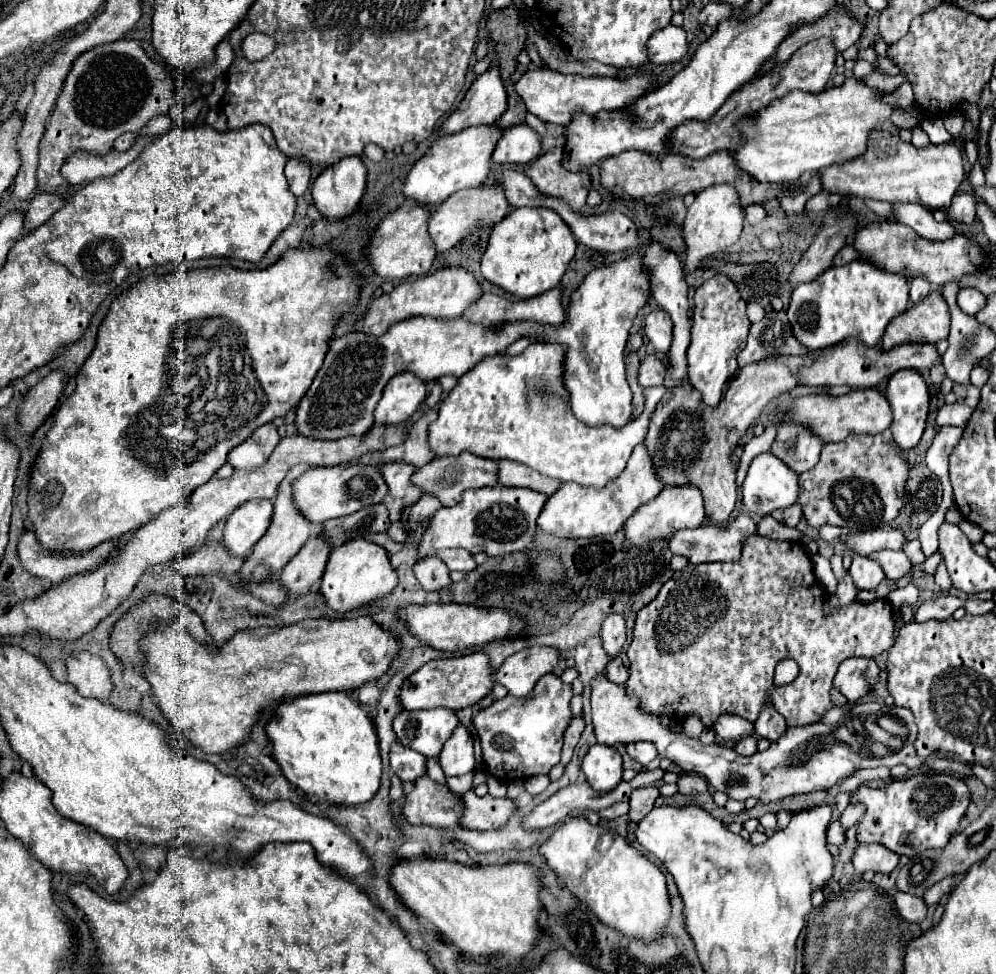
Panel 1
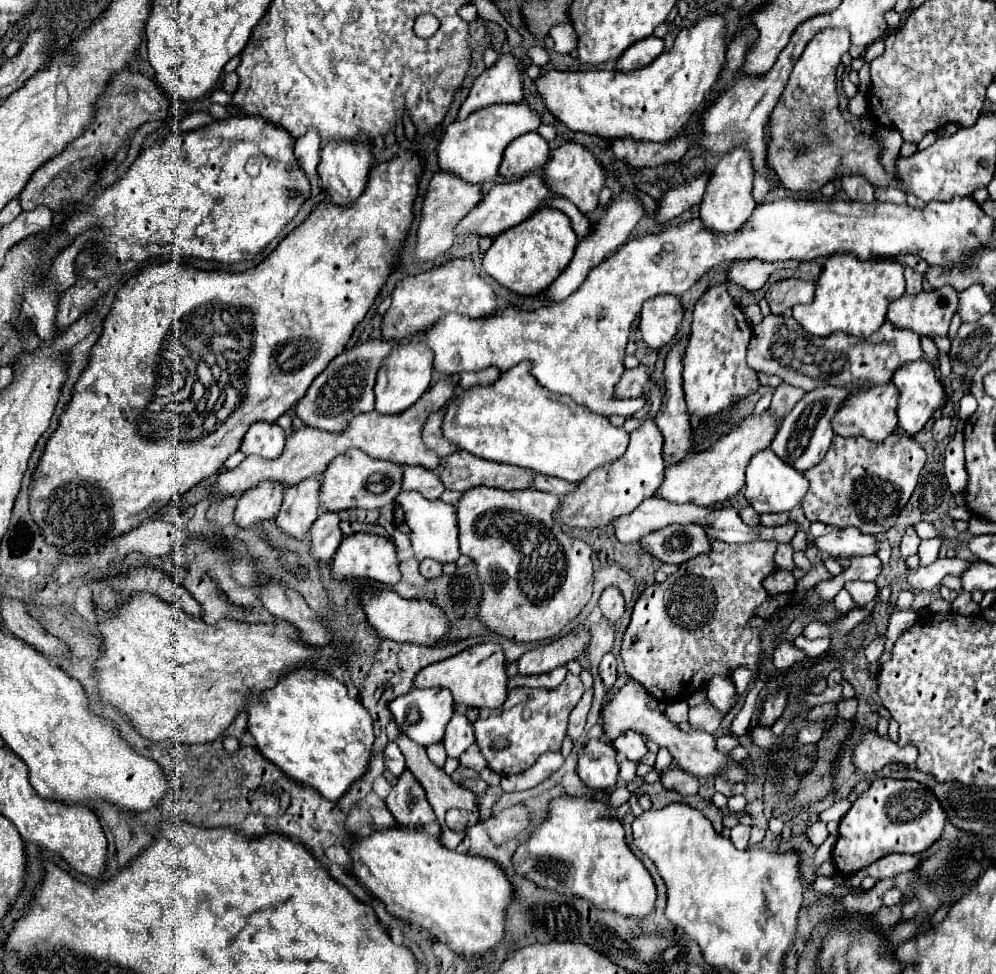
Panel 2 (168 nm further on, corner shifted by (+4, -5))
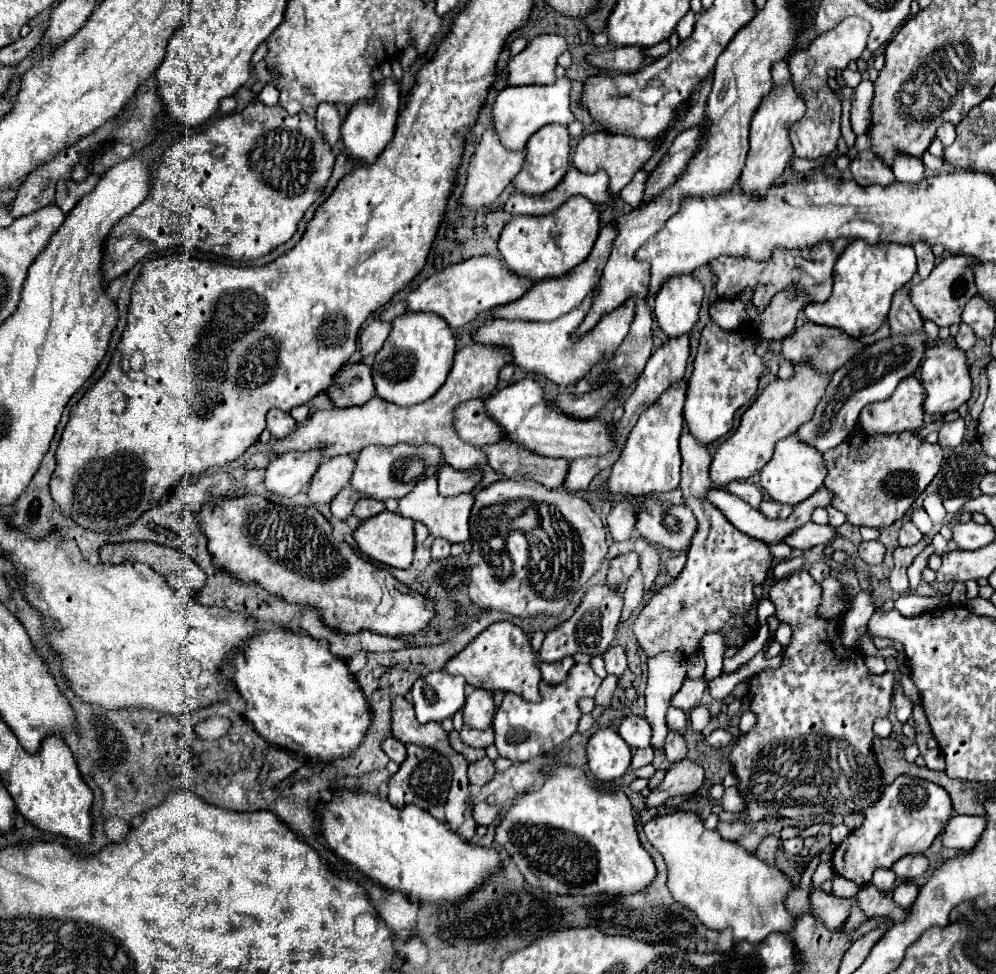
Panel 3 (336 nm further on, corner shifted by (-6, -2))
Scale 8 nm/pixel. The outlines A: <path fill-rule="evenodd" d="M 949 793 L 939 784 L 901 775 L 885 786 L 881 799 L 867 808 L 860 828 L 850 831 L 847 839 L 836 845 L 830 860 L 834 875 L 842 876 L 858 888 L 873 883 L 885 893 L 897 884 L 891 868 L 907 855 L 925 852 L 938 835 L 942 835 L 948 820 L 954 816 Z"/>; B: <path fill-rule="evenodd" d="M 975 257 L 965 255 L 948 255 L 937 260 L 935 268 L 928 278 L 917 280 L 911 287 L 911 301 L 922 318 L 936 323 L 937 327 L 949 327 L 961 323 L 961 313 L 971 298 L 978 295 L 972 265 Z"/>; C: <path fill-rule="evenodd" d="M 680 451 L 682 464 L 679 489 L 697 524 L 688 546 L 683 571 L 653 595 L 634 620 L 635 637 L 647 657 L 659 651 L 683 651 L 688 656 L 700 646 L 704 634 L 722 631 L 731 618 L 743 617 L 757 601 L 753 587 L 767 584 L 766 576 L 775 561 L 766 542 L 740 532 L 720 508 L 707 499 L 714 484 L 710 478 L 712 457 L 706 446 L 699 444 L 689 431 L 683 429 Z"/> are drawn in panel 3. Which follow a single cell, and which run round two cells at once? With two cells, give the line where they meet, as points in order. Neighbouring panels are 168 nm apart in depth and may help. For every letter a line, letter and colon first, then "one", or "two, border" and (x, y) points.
A: two, border (890, 869), (878, 868), (871, 876), (872, 882)
B: one
C: one

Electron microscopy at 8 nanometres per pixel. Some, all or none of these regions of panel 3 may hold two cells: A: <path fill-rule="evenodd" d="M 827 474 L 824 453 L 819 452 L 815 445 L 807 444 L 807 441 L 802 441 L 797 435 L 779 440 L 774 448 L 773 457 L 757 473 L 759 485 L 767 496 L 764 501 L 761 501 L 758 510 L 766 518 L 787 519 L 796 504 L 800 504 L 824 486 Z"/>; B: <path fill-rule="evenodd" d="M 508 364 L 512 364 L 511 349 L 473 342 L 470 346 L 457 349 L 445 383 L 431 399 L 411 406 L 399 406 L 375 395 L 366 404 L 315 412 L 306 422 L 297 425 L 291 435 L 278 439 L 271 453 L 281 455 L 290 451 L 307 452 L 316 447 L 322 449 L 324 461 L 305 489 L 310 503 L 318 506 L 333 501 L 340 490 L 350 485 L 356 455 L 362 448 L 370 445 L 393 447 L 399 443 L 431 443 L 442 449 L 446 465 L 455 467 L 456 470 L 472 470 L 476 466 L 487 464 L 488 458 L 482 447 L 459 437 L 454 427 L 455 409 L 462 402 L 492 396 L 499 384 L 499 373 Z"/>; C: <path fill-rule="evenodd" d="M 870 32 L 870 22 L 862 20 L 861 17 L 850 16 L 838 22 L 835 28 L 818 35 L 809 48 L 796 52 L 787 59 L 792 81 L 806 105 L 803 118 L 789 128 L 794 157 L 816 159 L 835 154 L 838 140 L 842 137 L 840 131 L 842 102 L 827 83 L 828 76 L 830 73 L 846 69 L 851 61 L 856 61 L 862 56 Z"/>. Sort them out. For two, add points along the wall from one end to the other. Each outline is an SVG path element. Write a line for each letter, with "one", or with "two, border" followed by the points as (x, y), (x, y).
A: two, border (766, 497), (780, 502), (793, 506)
B: two, border (356, 454), (354, 452), (341, 453), (324, 459)
C: one

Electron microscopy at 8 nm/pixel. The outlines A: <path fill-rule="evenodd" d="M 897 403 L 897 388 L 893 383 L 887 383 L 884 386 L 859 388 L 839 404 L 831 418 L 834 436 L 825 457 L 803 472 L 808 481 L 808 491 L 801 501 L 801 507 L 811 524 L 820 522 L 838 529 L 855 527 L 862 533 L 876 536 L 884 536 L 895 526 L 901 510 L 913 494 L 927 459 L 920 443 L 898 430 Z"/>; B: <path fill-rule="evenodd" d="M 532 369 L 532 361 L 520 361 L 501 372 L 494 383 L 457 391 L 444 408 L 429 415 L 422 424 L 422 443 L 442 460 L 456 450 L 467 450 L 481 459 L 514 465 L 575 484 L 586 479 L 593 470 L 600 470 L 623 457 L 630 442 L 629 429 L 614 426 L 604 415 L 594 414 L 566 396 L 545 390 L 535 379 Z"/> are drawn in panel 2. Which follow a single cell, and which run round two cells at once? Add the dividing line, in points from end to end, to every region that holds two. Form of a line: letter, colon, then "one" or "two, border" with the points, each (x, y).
A: two, border (897, 430), (894, 430), (879, 441), (869, 440), (863, 436), (834, 436)
B: two, border (444, 408), (444, 415), (440, 423), (441, 435), (458, 449)

